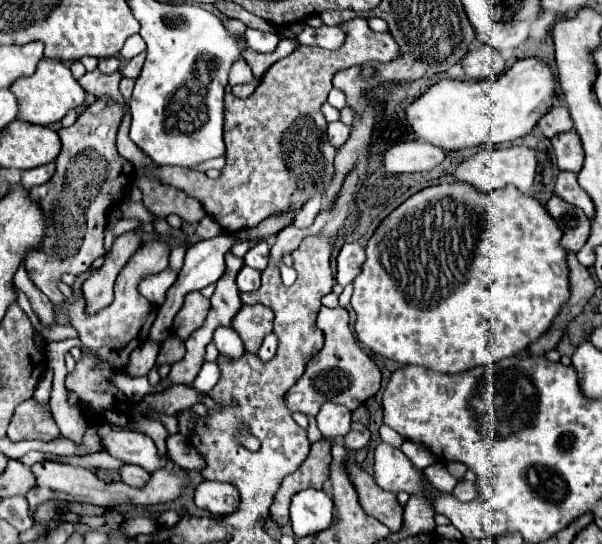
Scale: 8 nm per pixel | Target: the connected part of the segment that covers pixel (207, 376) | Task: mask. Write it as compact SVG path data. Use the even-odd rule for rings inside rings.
M203 362L203 368L199 370L197 378L191 382L195 390L199 392L209 392L209 388L219 380L219 364L217 362Z

